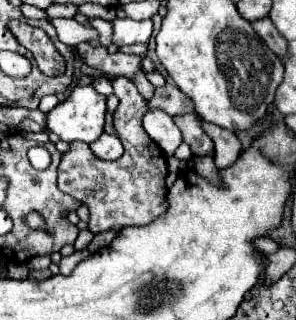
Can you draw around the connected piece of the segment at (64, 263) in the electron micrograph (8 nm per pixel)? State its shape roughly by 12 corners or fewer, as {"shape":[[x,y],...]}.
{"shape":[[88,251],[62,257],[60,273],[70,275],[74,267],[88,257]]}

